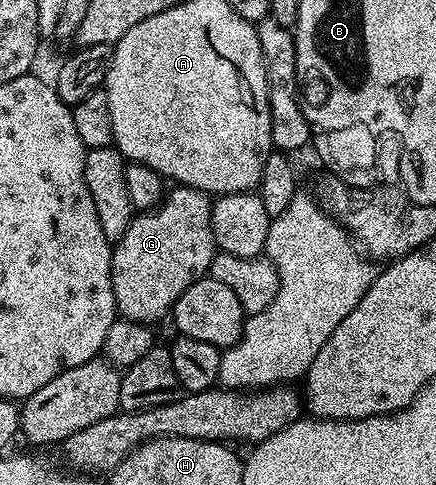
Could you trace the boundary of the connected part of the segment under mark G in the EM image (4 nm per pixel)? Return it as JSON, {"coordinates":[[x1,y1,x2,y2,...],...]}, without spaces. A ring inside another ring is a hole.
{"coordinates":[[178,185,167,192,157,206,142,211,131,221,128,231,113,246,110,254,112,271,112,295,118,308,117,316,127,321,145,321,155,323,173,310,176,299,194,281,207,276,210,264,216,252,212,227,210,226,210,207,212,201,199,189,189,189]]}

